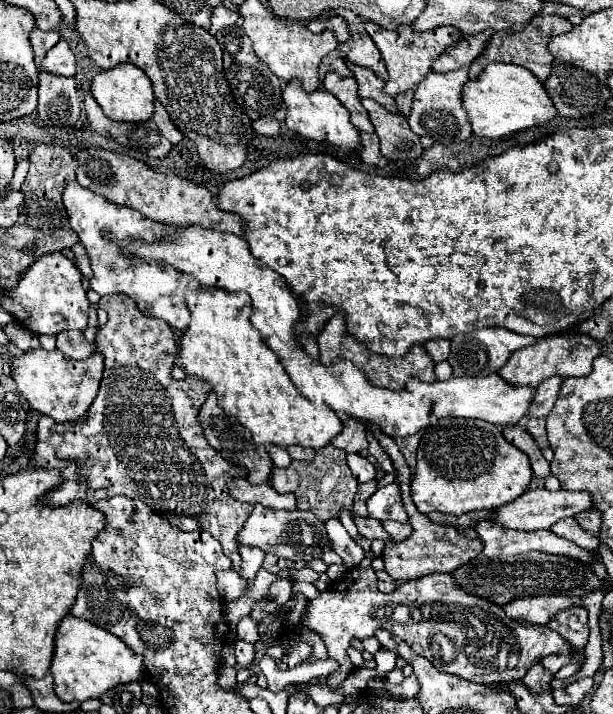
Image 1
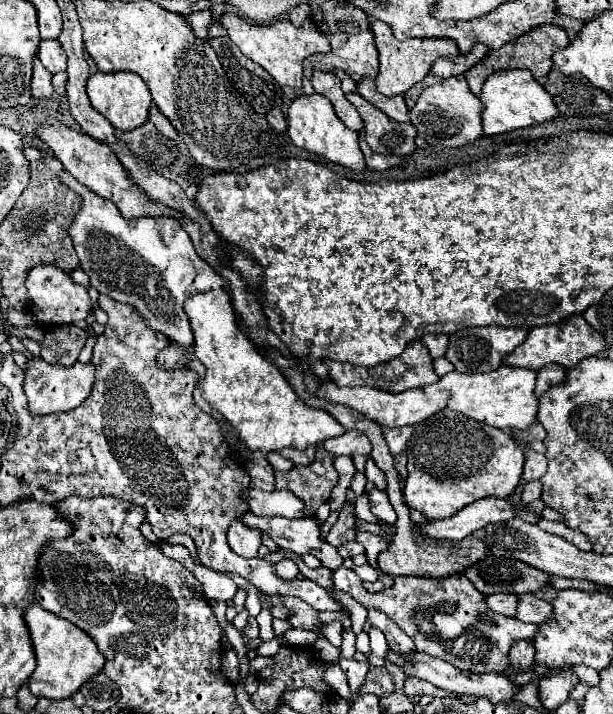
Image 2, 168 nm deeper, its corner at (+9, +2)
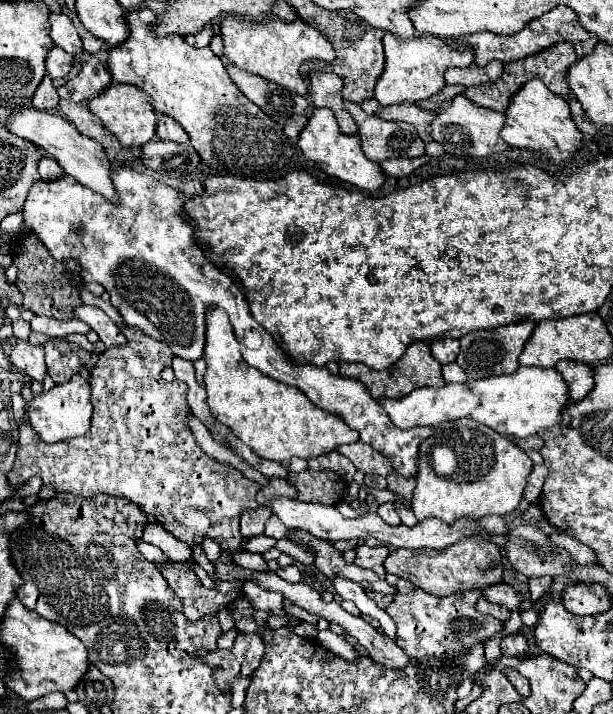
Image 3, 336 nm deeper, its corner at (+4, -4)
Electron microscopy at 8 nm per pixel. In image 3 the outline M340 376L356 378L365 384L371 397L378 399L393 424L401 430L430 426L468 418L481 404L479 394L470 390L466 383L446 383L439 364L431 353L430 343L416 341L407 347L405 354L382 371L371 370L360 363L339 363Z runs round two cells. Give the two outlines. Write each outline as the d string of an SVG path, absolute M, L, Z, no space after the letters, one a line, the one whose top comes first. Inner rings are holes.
M416 341L407 347L405 354L391 364L389 368L382 371L371 370L368 366L360 363L348 363L341 361L339 363L340 376L346 378L356 378L365 384L367 391L371 393L374 399L399 399L409 395L415 388L436 387L445 385L445 379L442 374L442 364L439 364L431 353L430 343Z
M445 383L443 386L415 388L404 398L378 399L378 402L397 428L410 430L422 426L437 427L444 422L468 418L481 404L481 398L466 383Z

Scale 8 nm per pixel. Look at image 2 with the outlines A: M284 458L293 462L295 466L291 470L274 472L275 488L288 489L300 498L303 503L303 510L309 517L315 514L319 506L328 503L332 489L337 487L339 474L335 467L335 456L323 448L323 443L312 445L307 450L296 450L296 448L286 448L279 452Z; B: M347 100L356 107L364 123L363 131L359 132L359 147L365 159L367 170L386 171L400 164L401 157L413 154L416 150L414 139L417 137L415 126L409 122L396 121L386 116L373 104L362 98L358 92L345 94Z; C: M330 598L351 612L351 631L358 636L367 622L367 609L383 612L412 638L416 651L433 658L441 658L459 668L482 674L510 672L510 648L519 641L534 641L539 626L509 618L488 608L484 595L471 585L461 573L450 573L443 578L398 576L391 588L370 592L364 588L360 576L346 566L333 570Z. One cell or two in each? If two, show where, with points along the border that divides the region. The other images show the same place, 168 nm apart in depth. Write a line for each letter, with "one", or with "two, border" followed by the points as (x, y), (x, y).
A: two, border (317, 445), (312, 461), (304, 465), (295, 465)
B: two, border (363, 130), (365, 142), (376, 153), (393, 154), (400, 157)
C: two, border (341, 603), (338, 595), (342, 592), (366, 609)

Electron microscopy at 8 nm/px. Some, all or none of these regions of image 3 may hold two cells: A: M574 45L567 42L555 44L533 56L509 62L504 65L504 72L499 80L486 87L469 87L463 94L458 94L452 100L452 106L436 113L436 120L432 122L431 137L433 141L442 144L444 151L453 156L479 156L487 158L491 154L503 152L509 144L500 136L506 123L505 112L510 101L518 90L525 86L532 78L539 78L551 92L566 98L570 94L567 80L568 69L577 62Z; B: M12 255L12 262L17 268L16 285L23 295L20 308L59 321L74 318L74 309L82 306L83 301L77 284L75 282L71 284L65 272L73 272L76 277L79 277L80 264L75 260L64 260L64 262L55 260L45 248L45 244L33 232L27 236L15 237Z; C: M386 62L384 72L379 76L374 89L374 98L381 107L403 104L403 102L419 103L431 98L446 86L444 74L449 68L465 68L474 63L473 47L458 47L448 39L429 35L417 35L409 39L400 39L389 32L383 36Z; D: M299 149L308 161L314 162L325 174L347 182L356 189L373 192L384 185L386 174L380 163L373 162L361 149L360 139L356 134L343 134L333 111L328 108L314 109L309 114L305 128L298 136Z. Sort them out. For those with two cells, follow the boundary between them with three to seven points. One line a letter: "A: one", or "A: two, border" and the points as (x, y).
A: two, border (462, 94), (482, 107), (504, 113)
B: one
C: one
D: one

